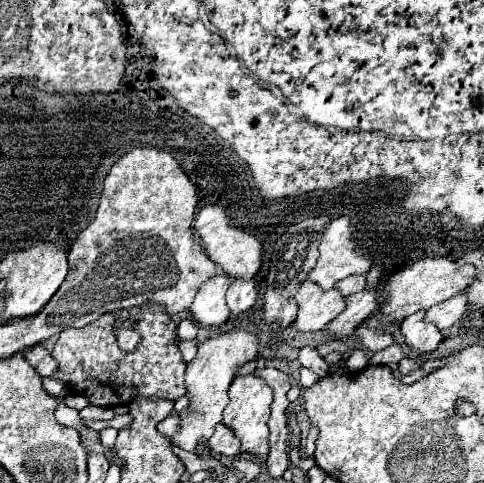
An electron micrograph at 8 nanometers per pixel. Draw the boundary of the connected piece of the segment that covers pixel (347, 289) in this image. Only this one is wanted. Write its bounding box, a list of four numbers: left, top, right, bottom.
[335,276,365,296]

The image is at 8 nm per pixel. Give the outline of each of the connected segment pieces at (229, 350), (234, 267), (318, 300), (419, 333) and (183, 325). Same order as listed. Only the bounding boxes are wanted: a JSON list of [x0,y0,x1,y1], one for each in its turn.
[[171,326,259,454],[193,206,261,280],[295,282,345,332],[401,312,443,356],[177,320,197,340]]

